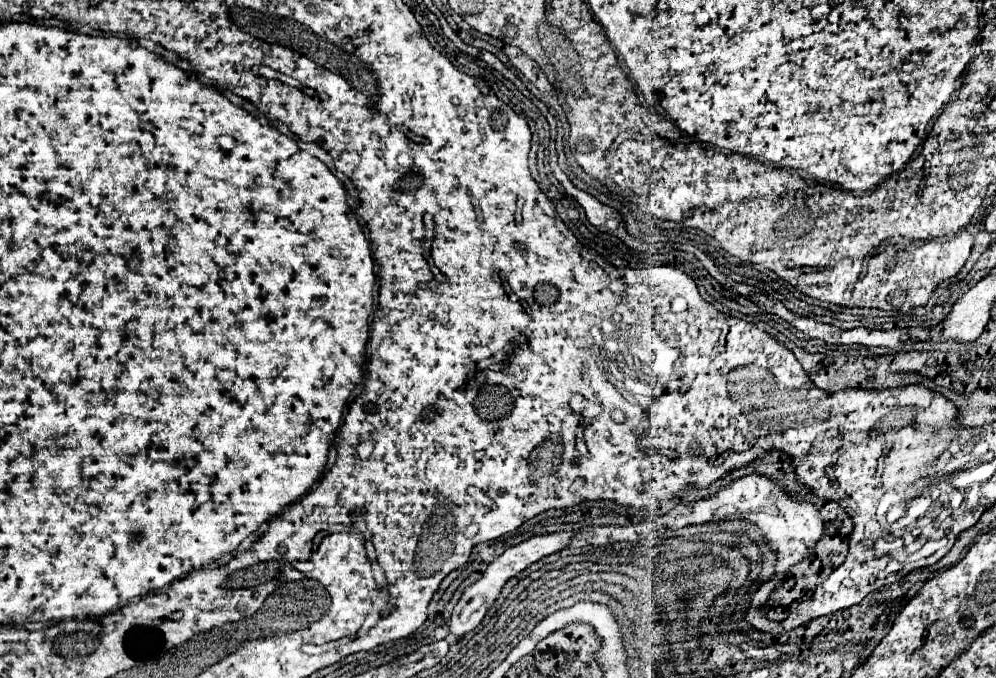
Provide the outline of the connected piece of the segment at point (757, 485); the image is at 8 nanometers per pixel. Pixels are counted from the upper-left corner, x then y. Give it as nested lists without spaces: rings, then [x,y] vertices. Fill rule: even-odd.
[[[748,474],[732,482],[728,488],[722,488],[716,496],[698,502],[680,502],[672,508],[668,518],[670,518],[668,528],[684,528],[688,524],[708,524],[708,522],[724,522],[724,520],[746,520],[754,524],[764,534],[770,550],[776,552],[776,572],[772,582],[774,590],[782,584],[786,570],[798,564],[802,558],[806,558],[810,548],[824,534],[822,518],[816,506],[790,498],[774,480],[760,474]]]

